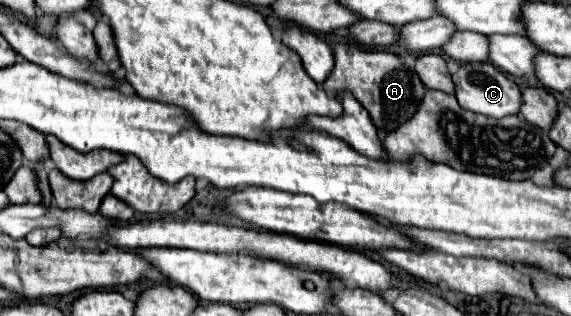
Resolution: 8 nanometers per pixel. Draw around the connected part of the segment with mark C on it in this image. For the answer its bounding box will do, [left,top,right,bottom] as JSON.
[453,63,521,119]

